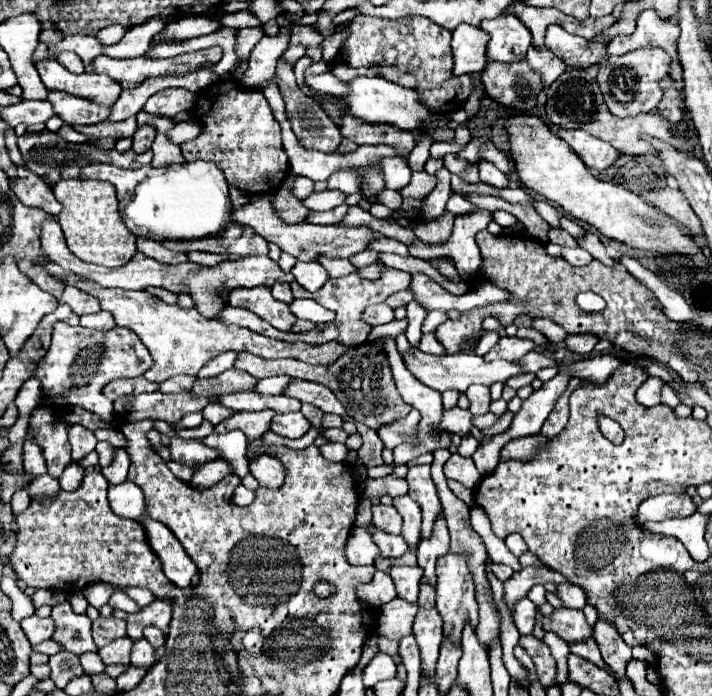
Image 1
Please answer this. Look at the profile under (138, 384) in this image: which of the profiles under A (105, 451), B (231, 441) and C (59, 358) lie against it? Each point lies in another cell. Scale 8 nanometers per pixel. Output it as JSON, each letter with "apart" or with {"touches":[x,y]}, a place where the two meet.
{"A":"apart","B":"apart","C":{"touches":[114,379]}}

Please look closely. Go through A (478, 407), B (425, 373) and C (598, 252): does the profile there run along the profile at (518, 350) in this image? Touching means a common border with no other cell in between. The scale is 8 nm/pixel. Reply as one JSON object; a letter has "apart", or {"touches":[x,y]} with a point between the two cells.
{"A":"apart","B":{"touches":[500,358]},"C":"apart"}

